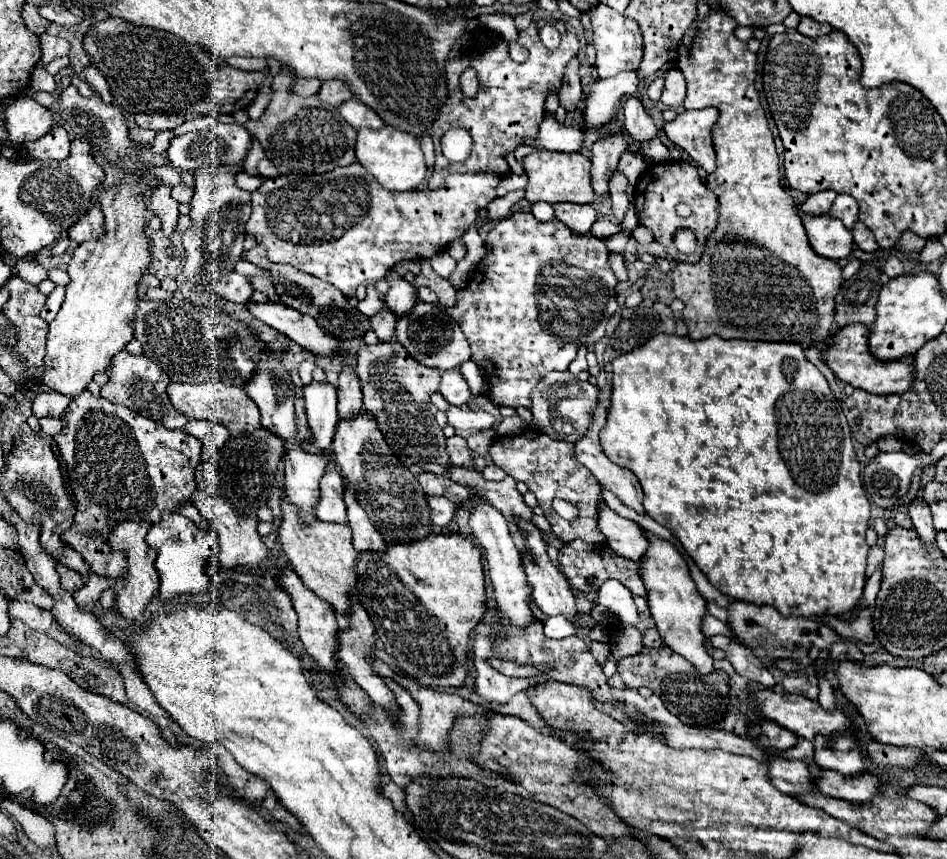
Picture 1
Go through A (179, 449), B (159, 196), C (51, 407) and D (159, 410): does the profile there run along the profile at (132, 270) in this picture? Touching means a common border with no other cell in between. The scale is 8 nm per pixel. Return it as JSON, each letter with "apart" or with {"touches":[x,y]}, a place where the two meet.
{"A":{"touches":[80,393]},"B":{"touches":[148,205]},"C":{"touches":[62,393]},"D":{"touches":[112,358]}}

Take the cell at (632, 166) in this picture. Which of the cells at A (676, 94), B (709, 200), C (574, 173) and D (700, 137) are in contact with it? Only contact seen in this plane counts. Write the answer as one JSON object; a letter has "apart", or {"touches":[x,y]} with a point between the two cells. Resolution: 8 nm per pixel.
{"A":"apart","B":{"touches":[640,175]},"C":"apart","D":"apart"}

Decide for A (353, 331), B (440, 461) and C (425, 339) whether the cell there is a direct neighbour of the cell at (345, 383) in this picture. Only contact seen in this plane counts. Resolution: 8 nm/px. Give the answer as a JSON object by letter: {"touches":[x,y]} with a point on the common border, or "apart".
{"A":"apart","B":{"touches":[359,385]},"C":"apart"}

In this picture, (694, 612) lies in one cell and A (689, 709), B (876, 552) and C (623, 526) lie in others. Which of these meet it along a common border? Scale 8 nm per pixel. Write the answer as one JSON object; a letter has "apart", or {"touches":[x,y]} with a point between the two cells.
{"A":{"touches":[688,660]},"B":"apart","C":{"touches":[646,548]}}

